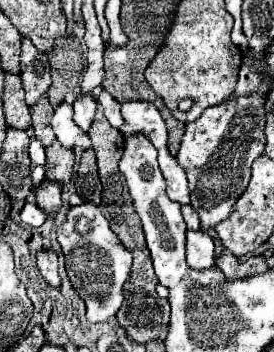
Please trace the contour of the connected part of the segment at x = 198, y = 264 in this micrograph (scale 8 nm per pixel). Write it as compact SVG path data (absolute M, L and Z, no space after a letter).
M186 232L186 260L196 270L214 266L214 242L208 232Z

